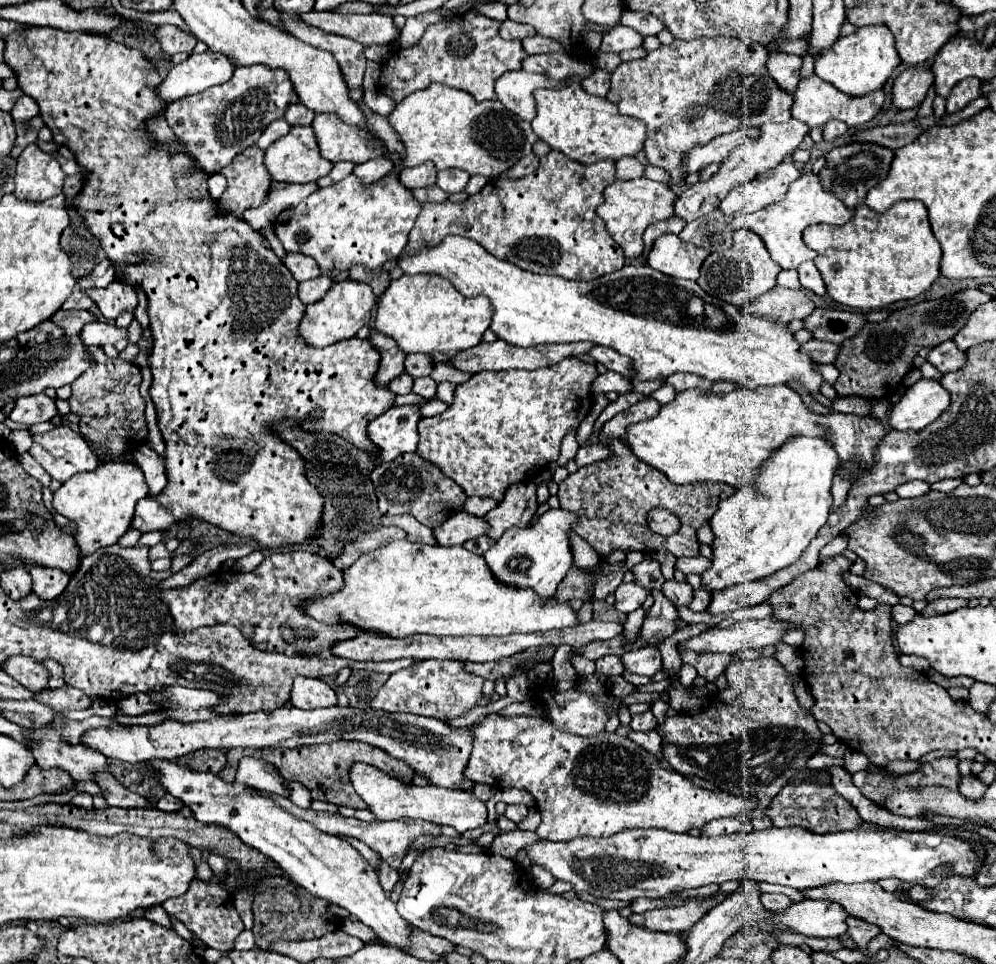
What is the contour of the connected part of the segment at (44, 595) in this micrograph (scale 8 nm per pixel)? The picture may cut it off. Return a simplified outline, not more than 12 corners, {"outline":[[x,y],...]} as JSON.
{"outline":[[37,566],[29,574],[41,600],[57,598],[69,582],[61,570]]}

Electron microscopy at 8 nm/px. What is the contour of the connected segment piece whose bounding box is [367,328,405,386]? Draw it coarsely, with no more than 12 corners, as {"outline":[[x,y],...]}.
{"outline":[[371,328],[367,338],[381,354],[375,382],[387,386],[403,372],[405,354],[393,338]]}

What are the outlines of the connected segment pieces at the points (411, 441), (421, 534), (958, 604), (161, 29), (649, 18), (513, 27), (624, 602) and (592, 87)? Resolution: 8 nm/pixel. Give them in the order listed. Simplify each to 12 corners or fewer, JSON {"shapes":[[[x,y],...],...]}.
{"shapes":[[[393,406],[367,426],[377,464],[417,450],[419,406]],[[411,514],[383,516],[383,526],[397,526],[407,540],[437,544],[433,530]],[[937,598],[927,604],[923,616],[965,608],[965,598]],[[169,24],[153,34],[165,54],[191,54],[193,34]],[[623,10],[619,24],[641,36],[655,36],[665,28],[653,14]],[[513,20],[501,24],[499,34],[505,40],[535,36],[535,28]],[[637,582],[615,590],[615,608],[629,614],[645,602],[647,590]],[[595,68],[583,78],[583,88],[595,96],[607,96],[611,72]]]}

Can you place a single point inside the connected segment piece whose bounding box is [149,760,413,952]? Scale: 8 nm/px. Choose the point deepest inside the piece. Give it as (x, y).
(328, 867)

